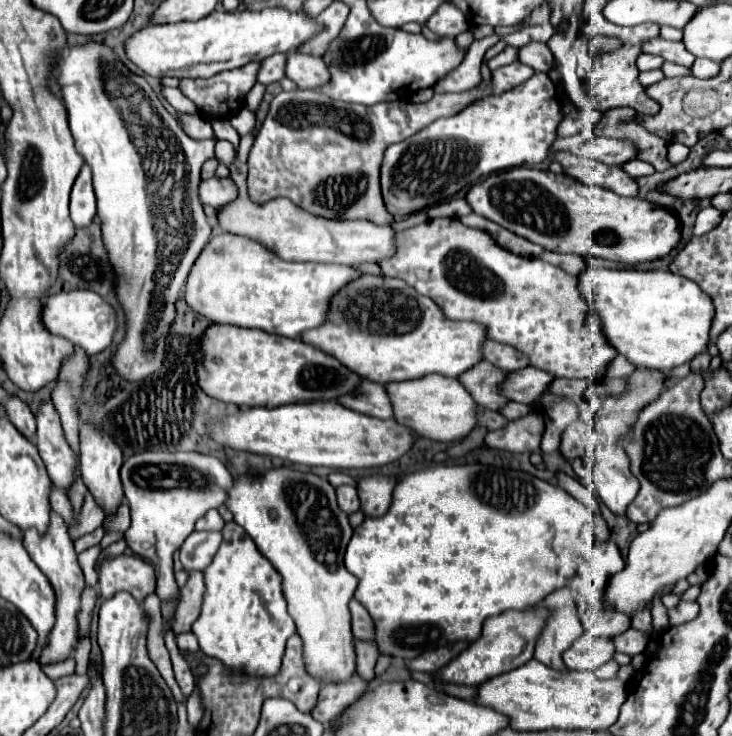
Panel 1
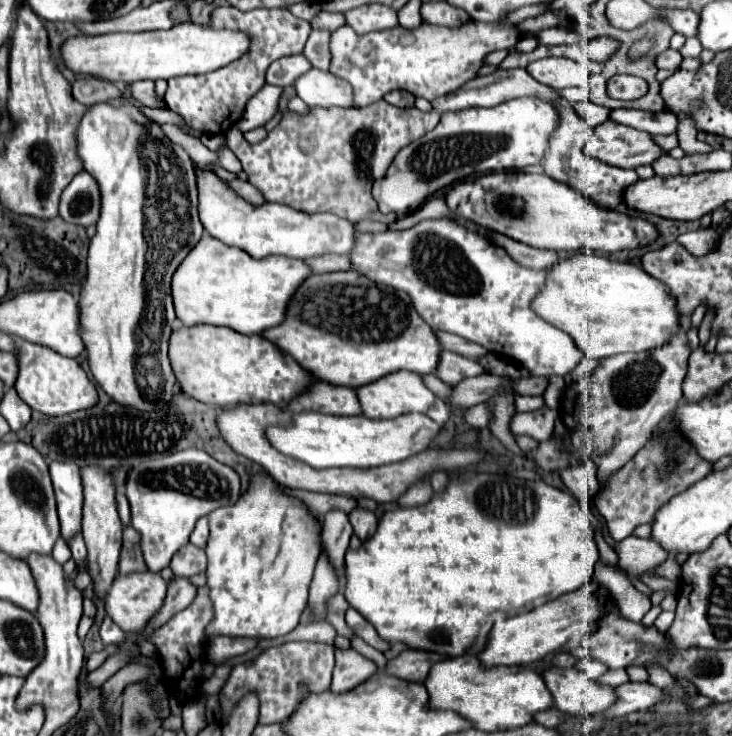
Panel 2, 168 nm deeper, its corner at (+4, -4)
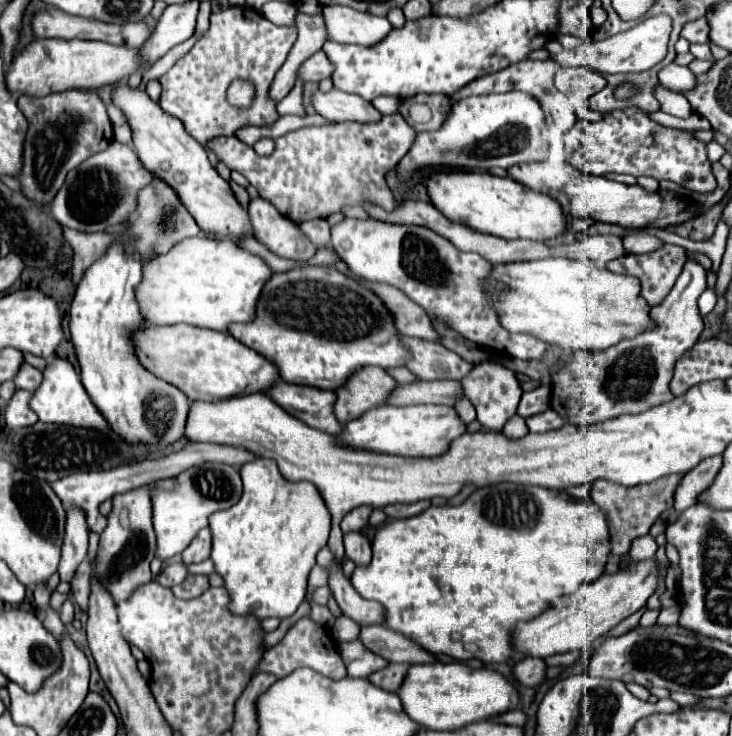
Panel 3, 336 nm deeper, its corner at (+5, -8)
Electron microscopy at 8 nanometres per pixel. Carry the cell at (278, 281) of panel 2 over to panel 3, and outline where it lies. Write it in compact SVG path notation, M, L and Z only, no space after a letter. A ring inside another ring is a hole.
M196 236L184 238L166 254L142 260L142 282L134 292L146 324L190 324L226 332L230 322L254 318L254 300L270 272L262 258L252 256L230 240Z

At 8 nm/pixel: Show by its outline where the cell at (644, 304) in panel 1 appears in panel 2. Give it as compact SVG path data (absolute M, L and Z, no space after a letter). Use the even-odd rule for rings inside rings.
M591 250L559 260L559 266L549 270L547 288L535 298L535 312L567 332L577 348L591 358L655 350L669 344L679 330L677 302L669 286L645 274L643 268L611 262Z

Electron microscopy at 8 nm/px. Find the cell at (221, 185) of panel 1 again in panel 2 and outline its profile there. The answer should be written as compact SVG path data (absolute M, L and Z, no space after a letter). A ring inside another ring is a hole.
M233 180L233 182L229 182L229 188L231 188L237 196L241 196L243 200L247 200L247 202L251 202L251 204L263 204L263 202L265 202L263 196L259 194L259 190L255 190L255 186L251 186L249 182Z

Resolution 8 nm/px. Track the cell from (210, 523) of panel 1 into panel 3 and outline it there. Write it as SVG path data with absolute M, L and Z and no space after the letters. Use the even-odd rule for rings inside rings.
M204 528L198 532L198 536L190 542L190 546L182 552L182 560L186 564L192 562L202 562L206 558L210 558L210 548L212 548L212 534L210 528Z

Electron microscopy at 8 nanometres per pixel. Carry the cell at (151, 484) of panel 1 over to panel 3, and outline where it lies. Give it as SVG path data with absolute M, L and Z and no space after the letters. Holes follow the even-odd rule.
M204 462L192 466L190 470L182 472L178 478L176 490L156 490L152 492L152 508L154 508L154 532L156 532L156 556L162 560L180 554L194 536L208 526L210 514L218 510L226 510L238 502L242 496L242 480L240 472L234 466L218 464L218 462Z

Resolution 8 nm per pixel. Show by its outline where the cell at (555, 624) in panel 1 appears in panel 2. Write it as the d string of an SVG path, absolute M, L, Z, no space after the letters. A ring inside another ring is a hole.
M551 666L543 672L543 680L555 698L555 708L567 714L593 718L615 702L613 688L585 678L579 668Z

